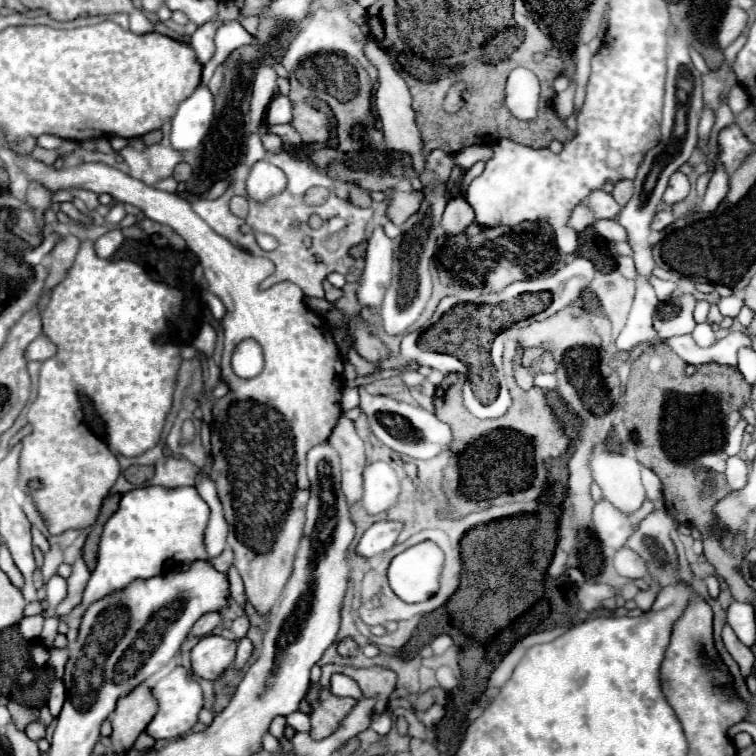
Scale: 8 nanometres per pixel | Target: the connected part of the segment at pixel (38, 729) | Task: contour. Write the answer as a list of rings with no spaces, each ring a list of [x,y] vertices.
[[[35,720],[27,725],[25,728],[25,733],[31,740],[38,741],[45,737],[46,728],[41,724],[39,720]]]

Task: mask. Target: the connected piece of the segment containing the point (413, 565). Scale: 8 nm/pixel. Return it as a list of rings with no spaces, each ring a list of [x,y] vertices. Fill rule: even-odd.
[[[425,540],[421,544],[415,544],[415,546],[407,548],[405,552],[397,554],[391,560],[391,566],[389,566],[389,572],[387,572],[389,584],[391,584],[393,592],[403,602],[425,602],[429,598],[433,598],[435,592],[439,590],[439,580],[441,580],[443,566],[445,566],[445,554],[443,554],[443,550],[435,542]]]

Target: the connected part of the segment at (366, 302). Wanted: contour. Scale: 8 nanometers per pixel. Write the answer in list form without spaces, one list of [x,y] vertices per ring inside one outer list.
[[[375,228],[369,238],[365,270],[357,288],[357,300],[361,306],[369,306],[373,310],[381,308],[383,296],[391,284],[391,260],[393,260],[391,240],[385,236],[383,228]]]

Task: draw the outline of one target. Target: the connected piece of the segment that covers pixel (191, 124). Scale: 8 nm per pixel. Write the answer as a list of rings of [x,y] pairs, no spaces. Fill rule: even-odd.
[[[197,86],[197,90],[185,98],[173,120],[171,120],[171,148],[173,150],[195,150],[203,136],[207,136],[213,120],[213,96],[207,86]]]

